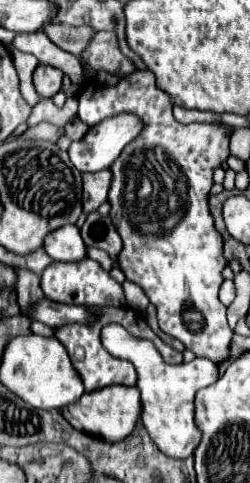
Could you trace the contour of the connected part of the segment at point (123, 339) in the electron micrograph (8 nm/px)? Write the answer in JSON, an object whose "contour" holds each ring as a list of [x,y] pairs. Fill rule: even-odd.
{"contour":[[[105,325],[101,329],[101,343],[113,355],[127,359],[135,365],[139,381],[137,389],[143,401],[141,423],[147,433],[155,441],[155,445],[169,457],[187,459],[195,453],[195,447],[201,441],[201,431],[195,425],[195,393],[203,387],[213,385],[219,379],[217,365],[209,359],[193,359],[189,363],[169,365],[161,359],[161,355],[151,347],[149,341],[135,339],[121,325]]]}

